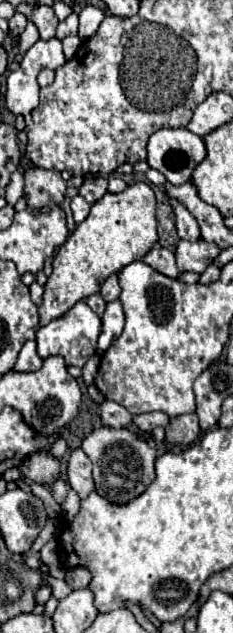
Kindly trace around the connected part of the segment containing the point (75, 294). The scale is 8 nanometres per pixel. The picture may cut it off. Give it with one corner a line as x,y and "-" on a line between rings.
135,182
119,194
107,192
91,206
91,214
75,228
53,260
53,272
43,286
39,326
61,318
75,302
87,300
101,290
101,284
135,260
141,260
157,244
155,194
145,182

